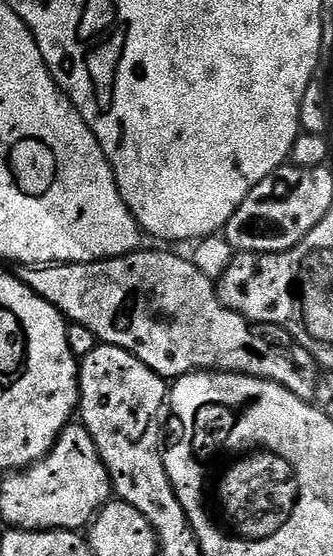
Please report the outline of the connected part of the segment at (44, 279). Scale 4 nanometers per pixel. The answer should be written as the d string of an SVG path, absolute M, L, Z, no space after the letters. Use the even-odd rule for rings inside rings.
M136 249L130 255L118 255L115 259L99 259L95 263L52 263L42 267L24 267L18 268L17 274L25 285L29 285L29 289L33 289L33 293L37 293L37 297L45 297L45 301L49 301L49 305L53 305L61 312L68 324L76 323L85 329L89 329L89 333L95 335L99 343L108 343L109 345L117 345L121 349L125 349L129 353L133 353L133 357L137 357L151 371L155 372L160 380L174 381L188 375L191 371L234 371L240 375L248 375L254 379L270 379L272 383L281 385L285 389L289 389L295 395L302 396L303 383L314 384L315 371L317 372L317 364L315 358L306 351L304 347L296 345L294 342L287 341L284 347L274 347L267 339L262 339L248 320L244 319L235 311L229 310L219 302L216 284L205 274L198 271L190 258L182 259L179 255L174 255L174 250L163 249L167 251L143 251L144 249Z

